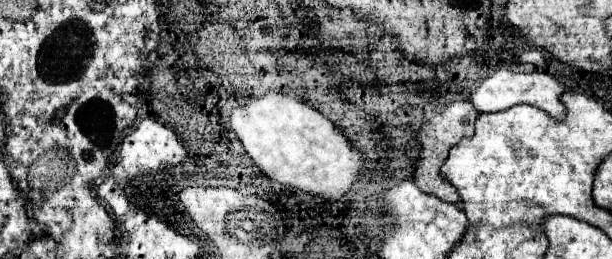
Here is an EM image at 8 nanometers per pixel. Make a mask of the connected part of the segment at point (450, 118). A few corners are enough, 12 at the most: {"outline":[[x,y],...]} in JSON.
{"outline":[[454,101],[416,131],[414,181],[446,203],[460,195],[440,179],[450,147],[474,135],[476,109]]}

